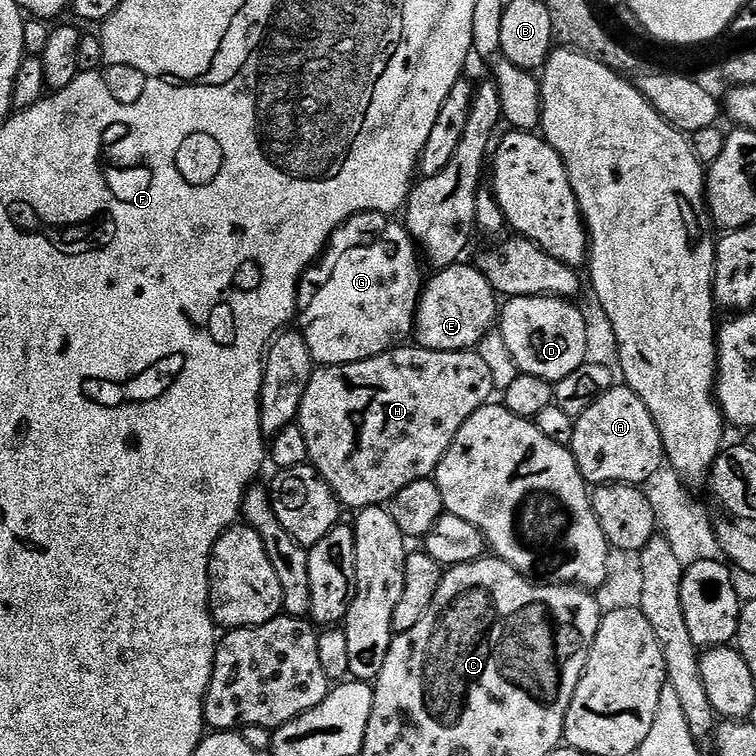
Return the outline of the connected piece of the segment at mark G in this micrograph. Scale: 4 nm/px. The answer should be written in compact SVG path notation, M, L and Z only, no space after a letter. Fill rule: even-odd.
M396 224L385 230L384 240L377 244L360 244L357 248L346 249L337 258L332 277L313 294L308 309L302 312L302 331L313 361L320 366L353 364L401 347L407 341L404 339L413 335L416 326L416 308L422 293L419 259L417 245L408 235L407 227L400 225L399 228Z

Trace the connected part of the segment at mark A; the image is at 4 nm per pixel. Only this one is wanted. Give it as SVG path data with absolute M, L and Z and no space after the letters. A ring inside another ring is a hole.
M617 386L610 389L606 394L602 394L602 398L594 401L582 415L575 417L575 422L576 430L570 451L576 457L576 465L589 485L634 484L643 486L648 478L653 477L660 468L665 467L664 443L660 437L658 426L646 406L646 402L638 396L633 388Z

